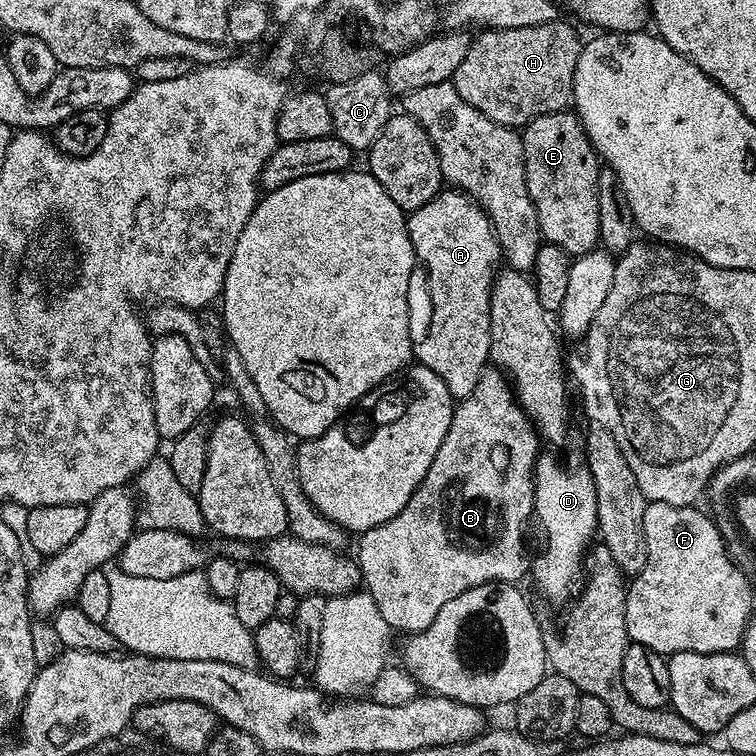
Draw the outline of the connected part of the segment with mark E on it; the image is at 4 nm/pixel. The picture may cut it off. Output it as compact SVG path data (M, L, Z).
M575 111L551 112L534 118L522 129L526 186L538 214L541 237L562 246L575 258L600 244L598 222L598 178L601 161L584 132Z

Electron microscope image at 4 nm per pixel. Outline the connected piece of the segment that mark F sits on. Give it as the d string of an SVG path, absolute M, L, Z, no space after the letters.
M666 502L644 505L642 530L646 530L648 543L646 566L642 566L640 573L631 577L627 585L624 625L631 643L646 646L665 658L671 658L676 652L736 652L741 647L748 622L754 616L749 577L729 556L728 547L716 529L713 517L698 509L696 506L670 506Z

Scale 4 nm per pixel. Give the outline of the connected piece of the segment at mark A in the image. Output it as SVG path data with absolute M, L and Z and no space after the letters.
M442 190L430 202L426 202L426 206L418 206L418 210L414 210L407 217L408 233L410 234L410 242L416 251L416 259L422 265L422 272L428 275L428 300L432 303L432 313L428 316L428 333L424 337L417 339L414 344L415 359L422 366L426 366L430 370L434 370L434 374L438 374L438 378L442 378L442 382L446 382L446 390L450 390L453 398L463 398L468 396L474 390L474 386L478 386L478 378L484 373L484 369L489 367L489 350L490 350L490 298L494 277L494 267L492 264L499 265L502 260L500 243L496 237L496 232L492 229L492 223L488 215L480 209L472 200L471 196L459 190Z

